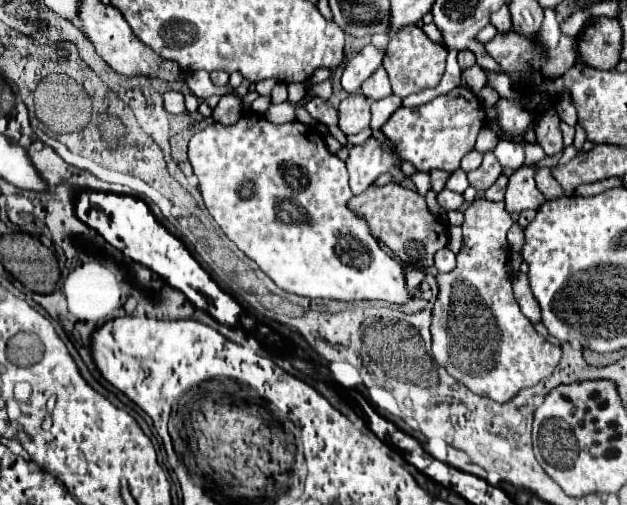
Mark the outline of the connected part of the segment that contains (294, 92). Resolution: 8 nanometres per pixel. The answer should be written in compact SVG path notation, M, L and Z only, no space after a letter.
M306 83L288 84L288 101L291 103L299 102L306 94Z

